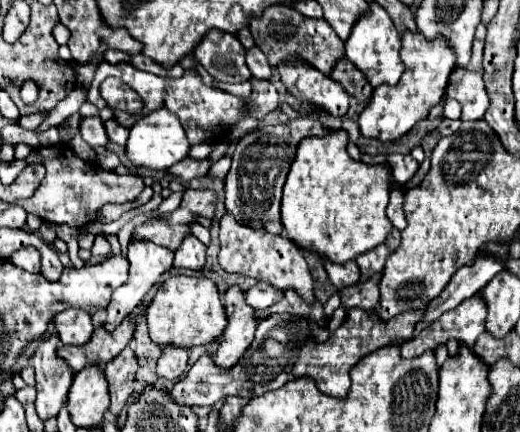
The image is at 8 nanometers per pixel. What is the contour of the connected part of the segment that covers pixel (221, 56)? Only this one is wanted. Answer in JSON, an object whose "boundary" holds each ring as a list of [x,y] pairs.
{"boundary":[[[212,30],[194,50],[196,60],[206,68],[206,72],[220,82],[246,82],[250,80],[250,70],[246,66],[246,50],[238,38]]]}

